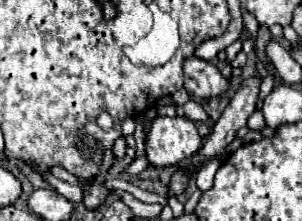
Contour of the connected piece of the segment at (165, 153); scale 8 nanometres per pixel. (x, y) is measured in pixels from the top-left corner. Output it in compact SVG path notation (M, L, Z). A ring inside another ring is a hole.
M156 117L146 139L146 155L152 165L168 167L192 157L200 145L202 137L188 117Z

